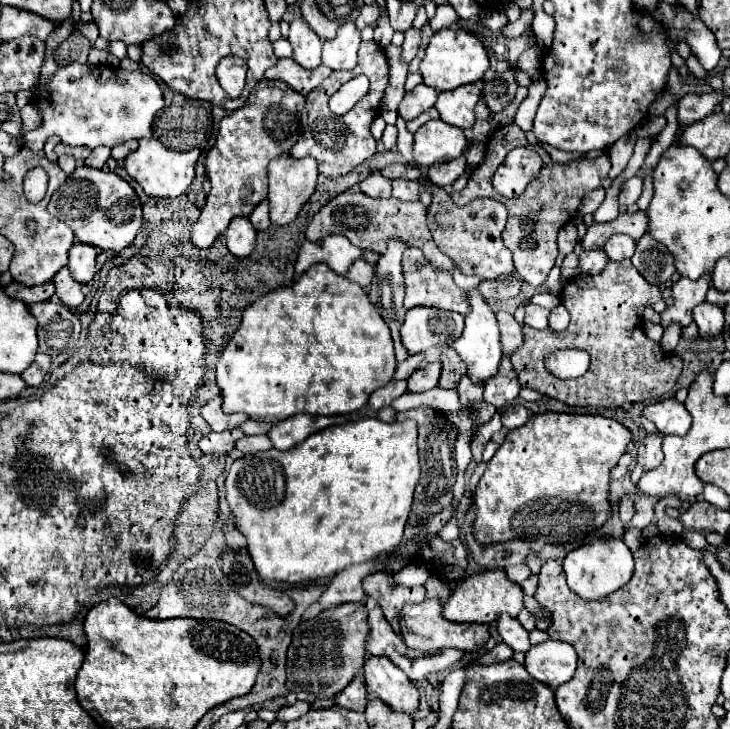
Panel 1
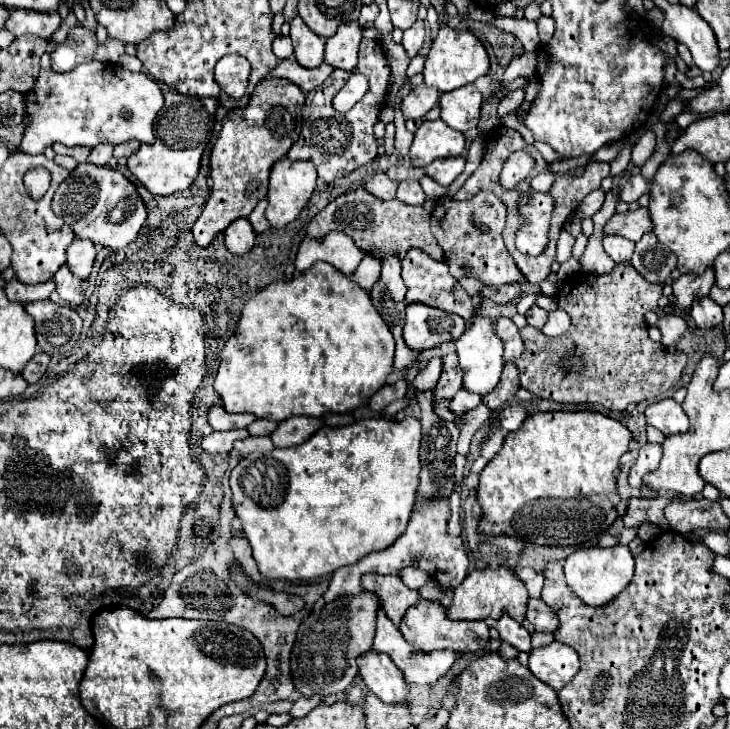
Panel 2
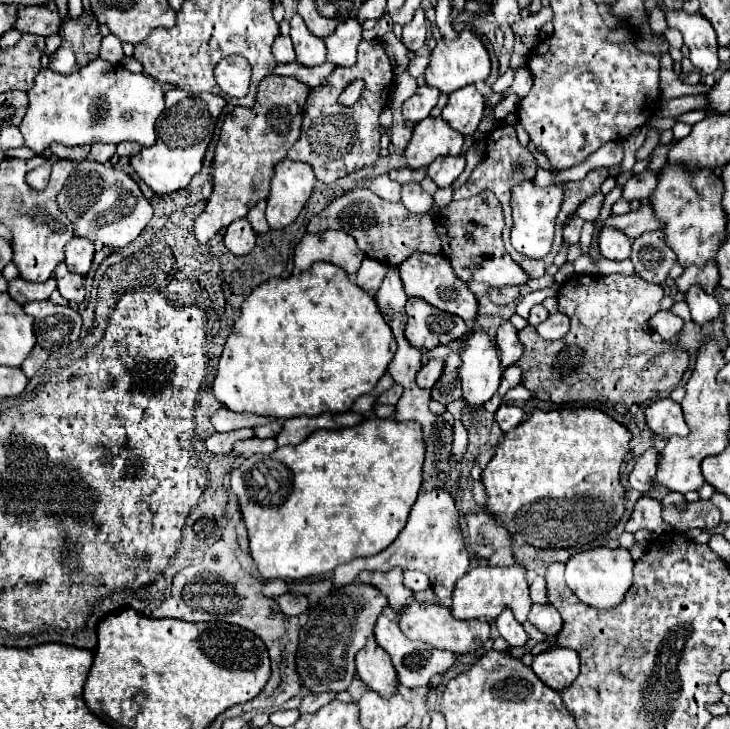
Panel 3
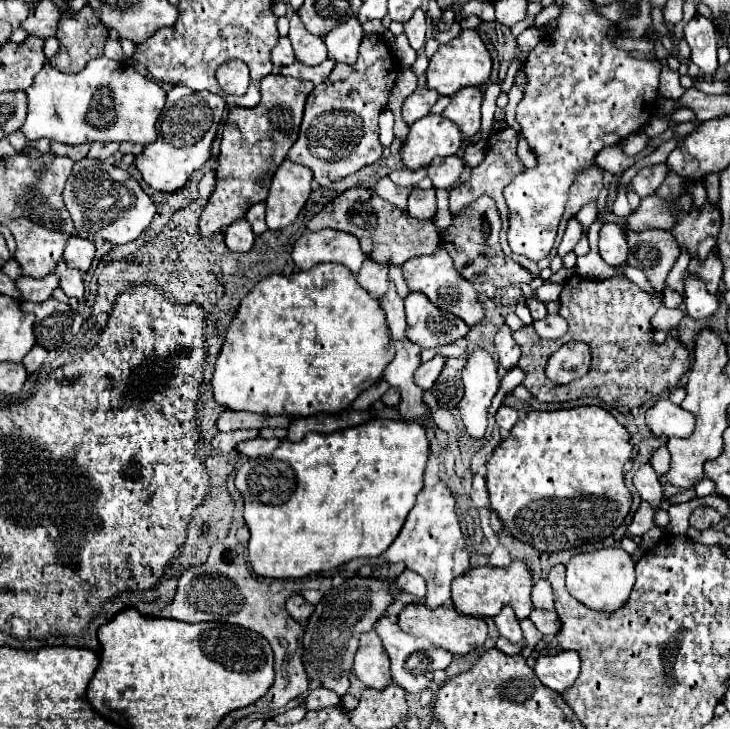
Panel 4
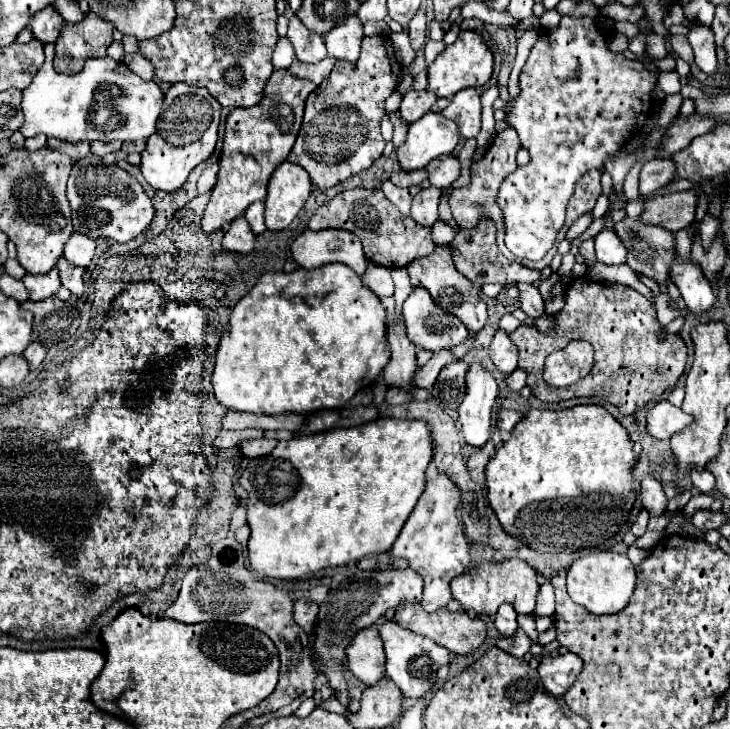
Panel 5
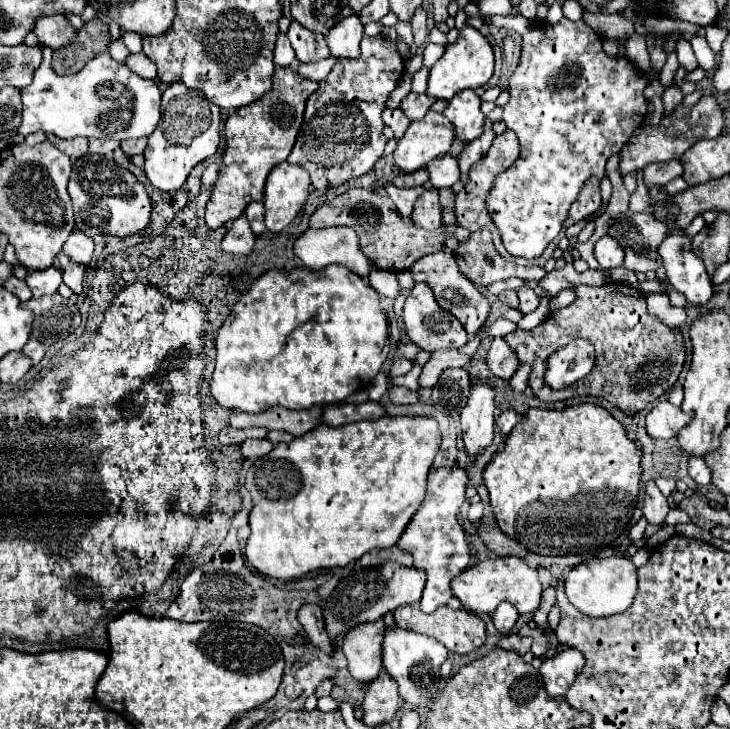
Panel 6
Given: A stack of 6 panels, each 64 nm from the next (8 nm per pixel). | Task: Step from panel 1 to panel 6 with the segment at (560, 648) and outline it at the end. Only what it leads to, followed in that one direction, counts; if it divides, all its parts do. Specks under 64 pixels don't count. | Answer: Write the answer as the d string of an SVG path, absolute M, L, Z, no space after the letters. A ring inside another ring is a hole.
M566 648L552 658L546 658L540 666L544 688L550 696L564 696L576 676L584 668L584 656L580 650Z

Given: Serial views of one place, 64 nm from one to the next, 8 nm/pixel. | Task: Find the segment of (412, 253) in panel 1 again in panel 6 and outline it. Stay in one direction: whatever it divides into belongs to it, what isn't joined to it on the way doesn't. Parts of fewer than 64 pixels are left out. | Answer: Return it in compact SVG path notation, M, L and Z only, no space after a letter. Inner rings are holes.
M440 250L440 252L434 252L434 254L428 254L424 258L420 258L412 268L410 268L412 276L416 282L426 282L438 304L448 310L450 314L454 314L460 324L464 324L464 330L468 332L468 338L474 338L476 332L482 328L482 324L486 322L486 316L488 316L488 310L490 310L490 304L486 300L484 294L480 294L480 290L458 270L458 264L456 264L456 258L452 252L446 252L446 250Z

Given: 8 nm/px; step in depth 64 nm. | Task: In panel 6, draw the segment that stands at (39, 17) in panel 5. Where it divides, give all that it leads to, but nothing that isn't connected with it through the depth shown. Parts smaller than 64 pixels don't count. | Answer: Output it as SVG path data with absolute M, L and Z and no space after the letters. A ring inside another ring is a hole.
M62 14L40 18L36 22L34 32L40 38L40 44L50 46L50 48L62 48L62 46L72 44L72 40L76 40L76 28Z

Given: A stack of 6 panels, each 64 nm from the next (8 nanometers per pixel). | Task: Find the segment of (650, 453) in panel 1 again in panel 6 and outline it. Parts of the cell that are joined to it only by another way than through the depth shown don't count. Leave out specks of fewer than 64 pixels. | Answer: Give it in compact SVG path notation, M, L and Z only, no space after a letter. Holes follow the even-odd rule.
M648 482L646 496L644 496L644 506L642 506L642 512L644 512L644 518L648 520L648 524L662 526L664 520L666 520L668 510L670 510L670 506L668 506L666 496L658 490L658 486L654 482Z

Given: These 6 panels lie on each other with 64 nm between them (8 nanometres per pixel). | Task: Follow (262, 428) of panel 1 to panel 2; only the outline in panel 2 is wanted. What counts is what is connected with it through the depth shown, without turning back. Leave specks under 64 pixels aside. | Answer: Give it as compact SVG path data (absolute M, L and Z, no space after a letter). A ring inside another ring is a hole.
M256 420L254 424L248 426L248 432L250 436L270 436L276 428L278 424L274 420Z

